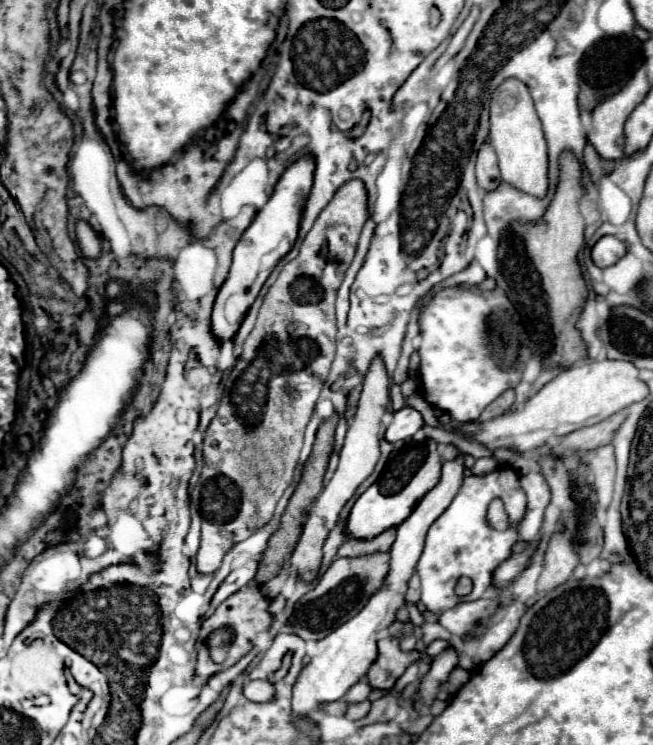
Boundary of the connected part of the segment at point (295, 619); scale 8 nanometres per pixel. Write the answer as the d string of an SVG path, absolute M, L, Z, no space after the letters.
M373 553L365 557L343 557L333 561L325 575L317 579L315 587L297 601L295 611L291 615L293 635L301 637L303 641L317 641L327 637L345 621L349 621L349 617L357 615L361 605L365 605L365 601L369 599L369 593L373 593L373 589L377 589L377 585L381 585L381 581L385 579L387 559L387 553Z

